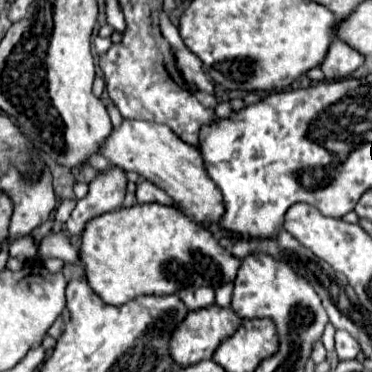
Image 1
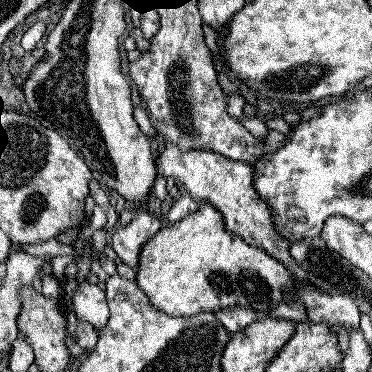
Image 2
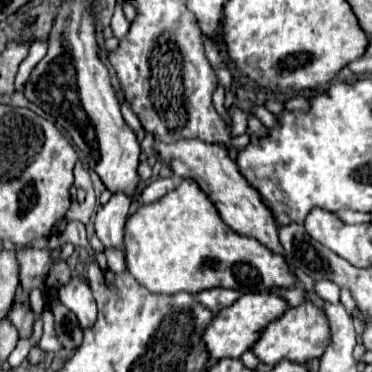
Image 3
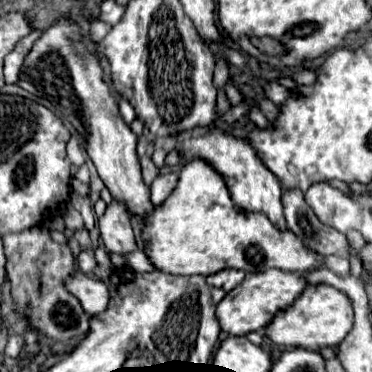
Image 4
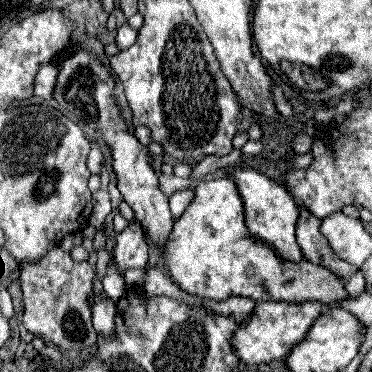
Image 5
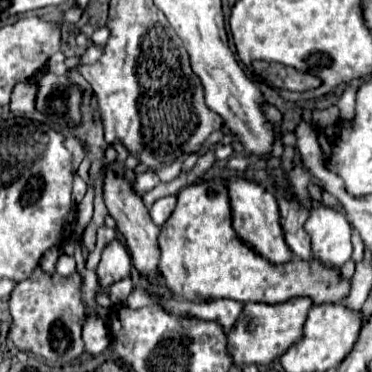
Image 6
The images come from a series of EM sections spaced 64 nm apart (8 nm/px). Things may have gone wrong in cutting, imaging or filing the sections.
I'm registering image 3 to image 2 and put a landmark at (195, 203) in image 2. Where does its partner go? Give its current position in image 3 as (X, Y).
(176, 185)

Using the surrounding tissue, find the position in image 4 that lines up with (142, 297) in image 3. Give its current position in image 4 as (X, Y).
(159, 281)

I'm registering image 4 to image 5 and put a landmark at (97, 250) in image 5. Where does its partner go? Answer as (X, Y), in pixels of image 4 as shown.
(82, 237)

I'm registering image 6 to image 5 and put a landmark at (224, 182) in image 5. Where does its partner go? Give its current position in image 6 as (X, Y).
(204, 186)

